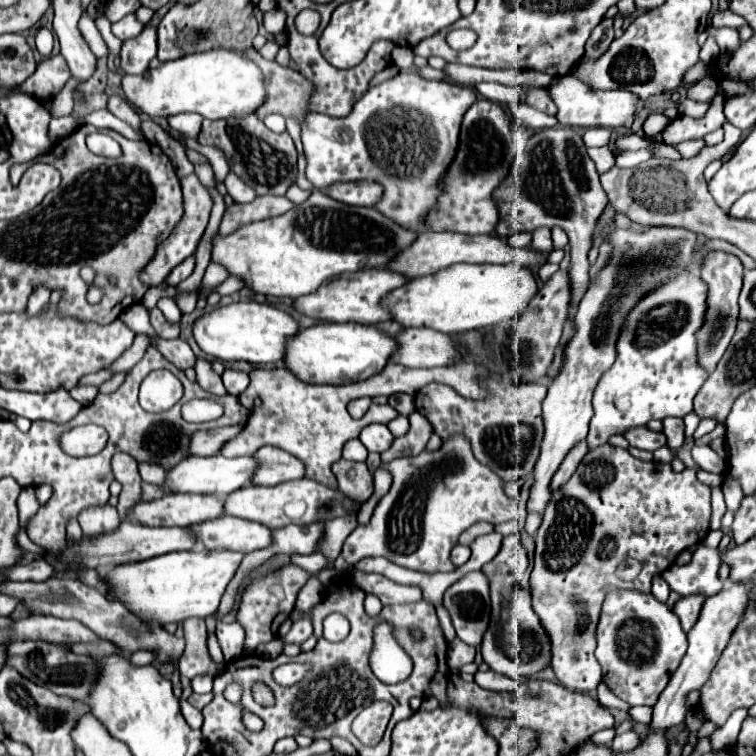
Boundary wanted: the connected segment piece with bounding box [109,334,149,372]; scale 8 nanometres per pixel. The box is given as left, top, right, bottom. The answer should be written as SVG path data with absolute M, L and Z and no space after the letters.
M139 334L137 338L135 338L135 342L133 342L133 346L119 358L119 362L115 362L113 366L109 366L109 370L113 370L113 372L121 372L121 370L131 370L131 366L145 354L145 350L147 350L147 346L149 346L149 338L147 336L143 336L143 334Z

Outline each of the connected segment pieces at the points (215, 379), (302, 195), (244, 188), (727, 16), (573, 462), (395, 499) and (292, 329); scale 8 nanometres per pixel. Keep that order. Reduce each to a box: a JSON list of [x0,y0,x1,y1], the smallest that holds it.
[[195,358,225,394],[286,184,312,205],[225,172,257,204],[711,12,747,28],[551,442,589,490],[341,434,513,574],[193,302,301,364]]

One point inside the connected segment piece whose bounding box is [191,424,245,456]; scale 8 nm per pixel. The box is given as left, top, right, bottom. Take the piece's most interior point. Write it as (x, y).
(207, 442)

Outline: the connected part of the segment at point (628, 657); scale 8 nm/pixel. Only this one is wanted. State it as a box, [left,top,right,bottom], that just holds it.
[595,590,687,706]

